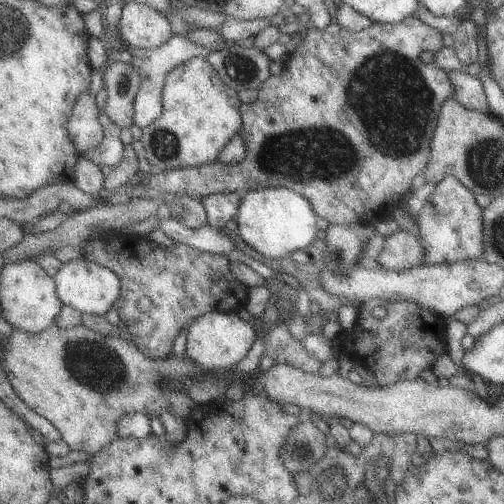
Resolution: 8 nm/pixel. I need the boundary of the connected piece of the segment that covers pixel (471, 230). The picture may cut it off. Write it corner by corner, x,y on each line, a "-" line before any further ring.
452,175
445,176
429,194
417,218
417,237
427,252
426,264
455,263
464,259
482,258
483,212
474,196
469,188

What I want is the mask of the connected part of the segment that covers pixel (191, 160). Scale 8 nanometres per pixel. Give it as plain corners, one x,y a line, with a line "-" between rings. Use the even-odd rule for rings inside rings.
191,58
170,71
165,78
161,103
163,111
160,116
145,126
141,135
141,144
145,150
144,156
150,166
157,171
201,167
213,163
226,145
243,129
243,120
239,111
242,102
238,93
222,82
208,58

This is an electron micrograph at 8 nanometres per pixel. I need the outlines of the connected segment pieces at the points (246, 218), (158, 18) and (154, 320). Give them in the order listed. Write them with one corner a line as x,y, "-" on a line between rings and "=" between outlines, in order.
288,187
258,189
242,195
236,216
237,234
258,254
268,258
286,258
294,250
307,247
318,231
315,212
310,201
=
123,3
119,32
130,45
155,49
173,37
171,21
166,14
151,6
139,3
=
92,226
92,228
85,233
83,238
84,242
80,244
80,246
84,247
85,253
83,258
97,262
102,266
112,269
121,278
121,293
118,300
115,302
115,306
119,308
120,320
122,320
122,322
125,323
126,328
128,328
131,340
148,358
160,360
166,359
168,356
170,356
174,340
176,340
176,336
178,336
180,330
182,330
182,328
188,328
188,326
190,326
190,324
192,324
199,316
202,316
203,314
206,314
212,310
222,311
225,313
230,311
237,312
241,308
244,308
247,302
247,288
240,281
234,278
234,276
232,276
229,268
231,263
224,255
219,255
218,253
208,253
182,243
176,243
177,246
174,248
174,250
162,250
162,248
155,245
153,242
143,239
140,235
120,237
118,236
118,233
104,234
101,230
101,226
97,227
96,229
94,229

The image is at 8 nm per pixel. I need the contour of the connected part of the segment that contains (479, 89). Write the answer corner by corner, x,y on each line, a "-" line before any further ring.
449,70
454,98
468,110
490,114
489,102
484,85
478,76
471,76
465,70

